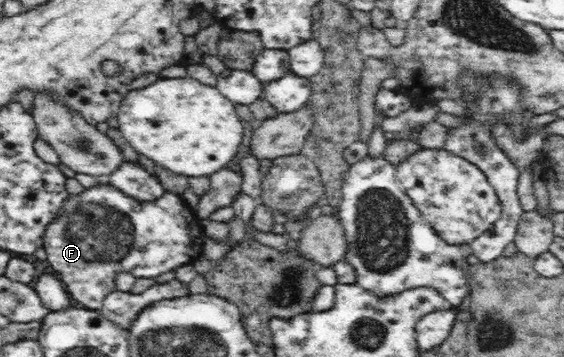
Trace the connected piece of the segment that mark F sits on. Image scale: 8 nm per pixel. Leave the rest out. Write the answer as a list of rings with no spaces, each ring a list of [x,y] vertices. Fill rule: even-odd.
[[[99,179],[95,186],[65,198],[56,220],[45,230],[43,248],[47,254],[47,264],[54,274],[58,274],[71,301],[82,304],[88,310],[101,311],[106,296],[117,290],[115,278],[118,273],[129,272],[137,278],[154,278],[164,272],[192,264],[200,257],[202,239],[205,236],[200,222],[194,210],[176,194],[168,192],[154,202],[142,204],[126,196],[107,179]]]

